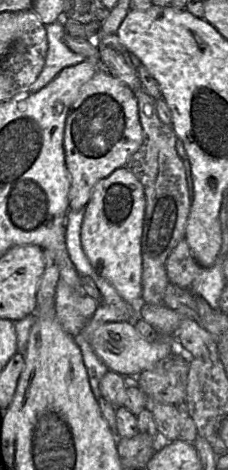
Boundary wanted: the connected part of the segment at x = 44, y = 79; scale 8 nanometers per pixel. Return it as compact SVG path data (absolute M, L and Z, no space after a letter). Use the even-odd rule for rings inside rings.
M62 17L53 24L46 25L48 39L48 51L44 67L30 86L28 93L35 93L51 82L66 67L75 66L82 63L86 58L70 50L64 43L65 30Z

